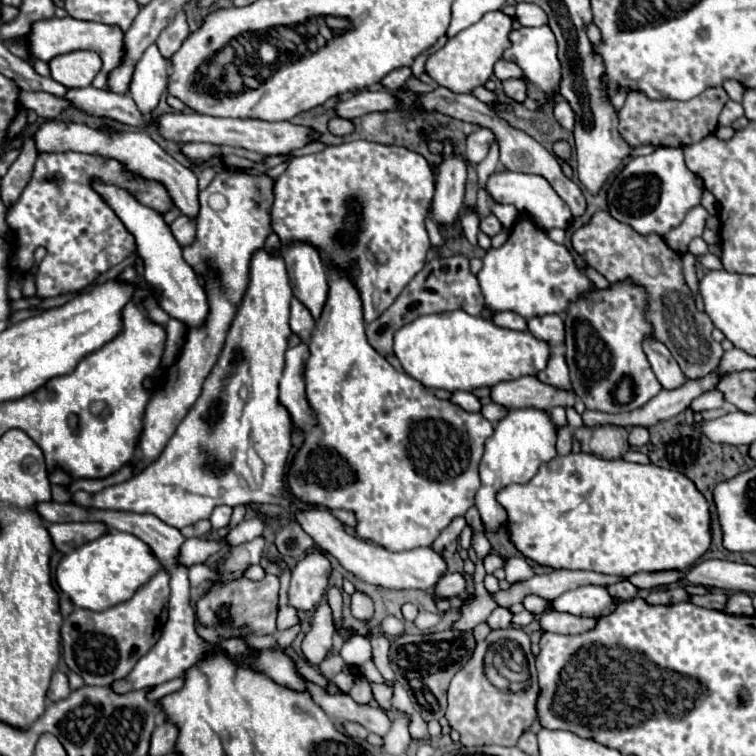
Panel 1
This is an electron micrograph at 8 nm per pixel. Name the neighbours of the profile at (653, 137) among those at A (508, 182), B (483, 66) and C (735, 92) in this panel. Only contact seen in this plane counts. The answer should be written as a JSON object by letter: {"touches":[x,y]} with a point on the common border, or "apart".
{"A":"apart","B":"apart","C":{"touches":[725,91]}}

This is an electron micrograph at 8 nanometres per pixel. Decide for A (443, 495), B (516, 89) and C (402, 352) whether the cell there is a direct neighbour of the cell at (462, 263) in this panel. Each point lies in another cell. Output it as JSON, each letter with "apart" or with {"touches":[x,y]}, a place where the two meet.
{"A":{"touches":[370,344]},"B":"apart","C":{"touches":[425,315]}}

